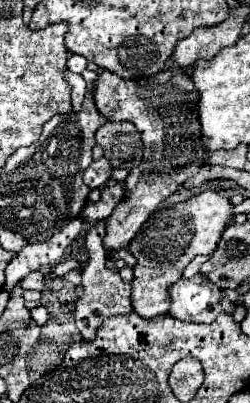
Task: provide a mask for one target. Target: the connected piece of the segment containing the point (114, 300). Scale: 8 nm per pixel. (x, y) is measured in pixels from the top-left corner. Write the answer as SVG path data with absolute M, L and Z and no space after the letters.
M97 224L95 228L91 228L87 232L85 244L89 250L89 264L83 270L83 288L85 294L77 300L77 310L75 310L75 322L77 322L77 330L81 332L83 340L93 340L97 330L101 328L105 318L111 316L123 316L123 314L131 314L131 283L124 282L119 272L107 270L105 268L105 248L103 248L103 234L105 234L105 226Z

